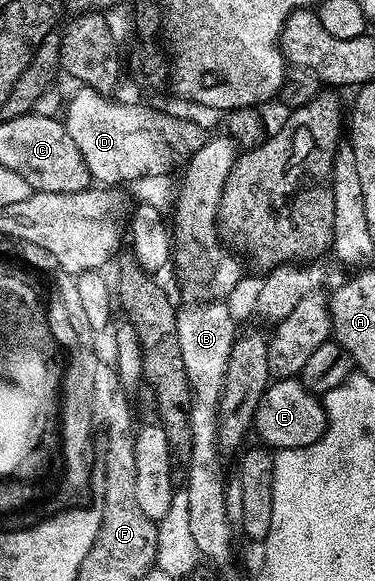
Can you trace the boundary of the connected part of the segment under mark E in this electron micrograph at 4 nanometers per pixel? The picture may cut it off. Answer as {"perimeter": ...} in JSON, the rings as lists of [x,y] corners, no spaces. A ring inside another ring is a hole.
{"perimeter":[[[276,378],[260,396],[254,421],[254,432],[260,435],[259,443],[272,450],[281,448],[305,448],[328,429],[328,415],[317,393],[311,392],[296,378]]]}

